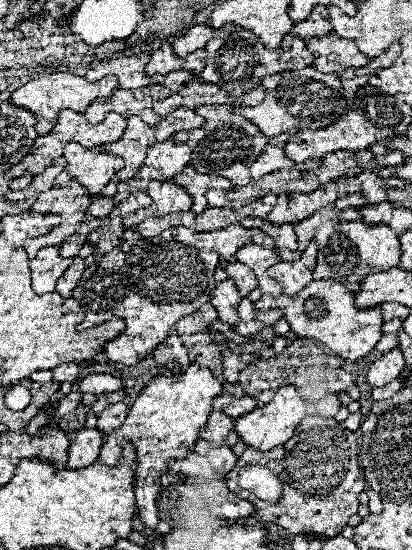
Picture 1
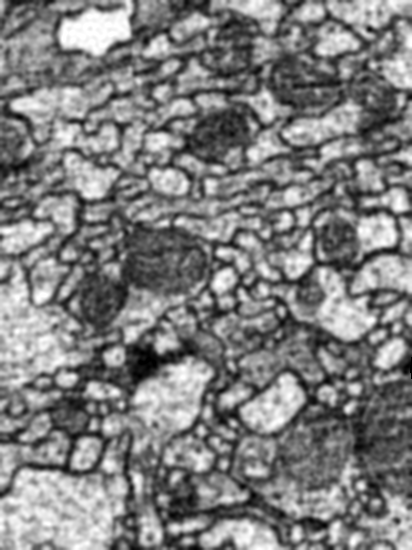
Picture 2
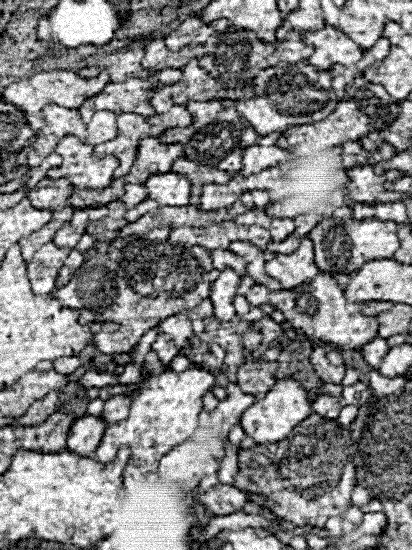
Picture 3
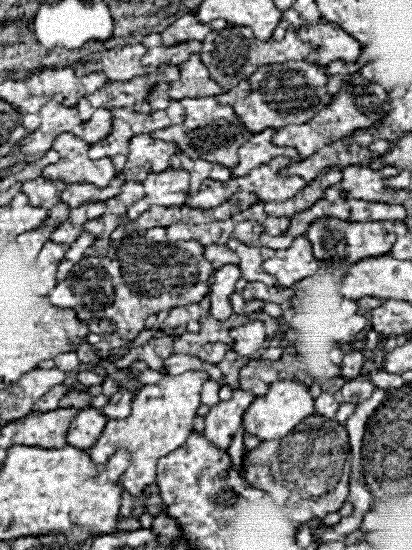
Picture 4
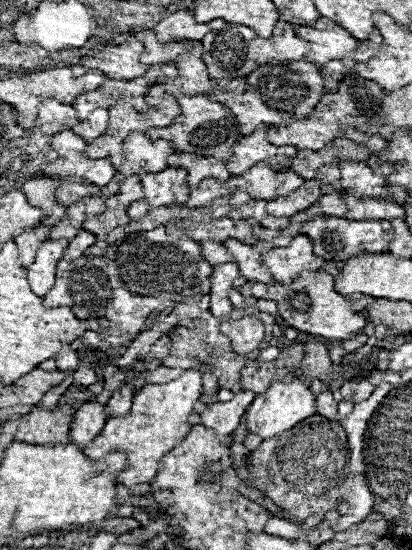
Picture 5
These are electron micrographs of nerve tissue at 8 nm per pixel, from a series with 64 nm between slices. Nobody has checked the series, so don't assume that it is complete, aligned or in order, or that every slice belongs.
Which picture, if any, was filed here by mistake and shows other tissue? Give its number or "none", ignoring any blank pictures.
none

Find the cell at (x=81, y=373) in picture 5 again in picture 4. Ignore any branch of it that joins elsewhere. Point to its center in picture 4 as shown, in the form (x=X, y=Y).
(x=87, y=378)

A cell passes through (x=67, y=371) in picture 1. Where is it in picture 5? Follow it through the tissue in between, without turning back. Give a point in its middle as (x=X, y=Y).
(x=66, y=359)

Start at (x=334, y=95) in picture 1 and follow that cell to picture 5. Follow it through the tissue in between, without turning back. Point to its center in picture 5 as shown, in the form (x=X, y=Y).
(x=282, y=92)

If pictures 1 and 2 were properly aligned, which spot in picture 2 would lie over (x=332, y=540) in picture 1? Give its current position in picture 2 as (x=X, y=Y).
(x=332, y=529)

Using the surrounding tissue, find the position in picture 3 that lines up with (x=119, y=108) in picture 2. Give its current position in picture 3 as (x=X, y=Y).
(x=119, y=97)

